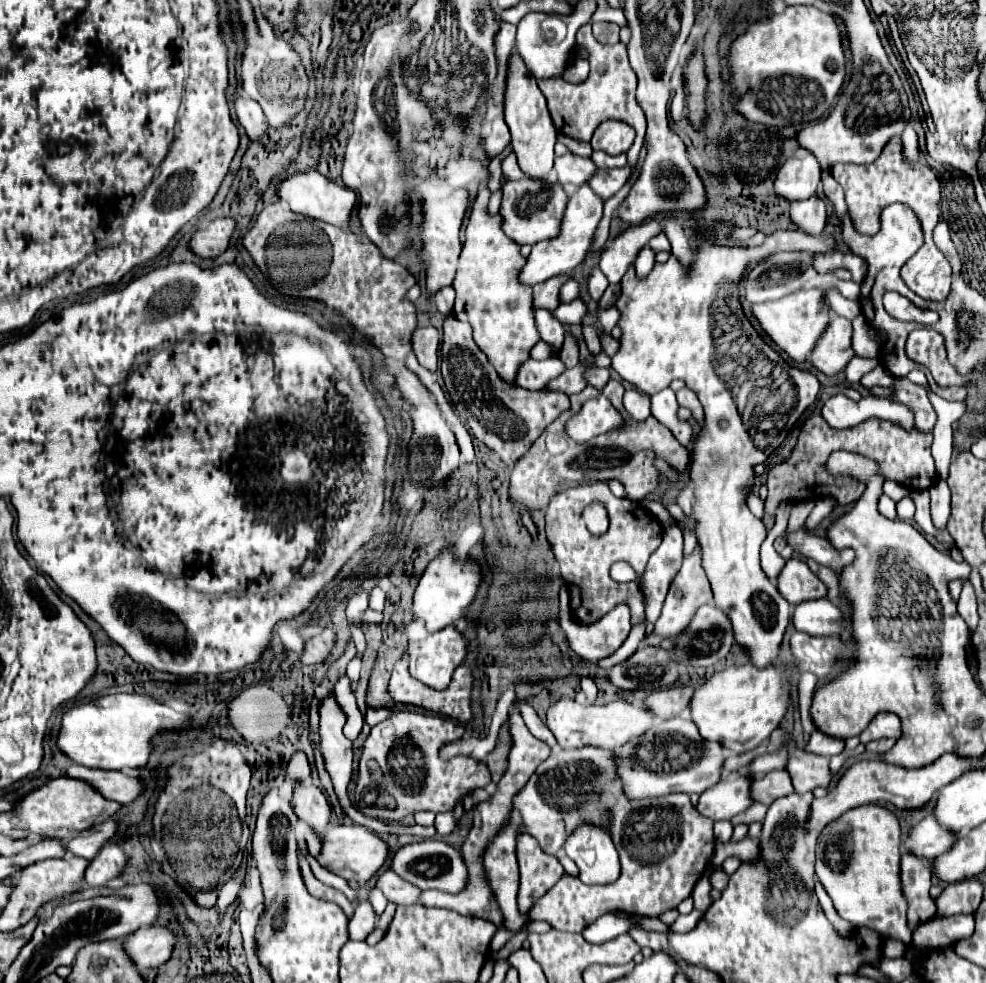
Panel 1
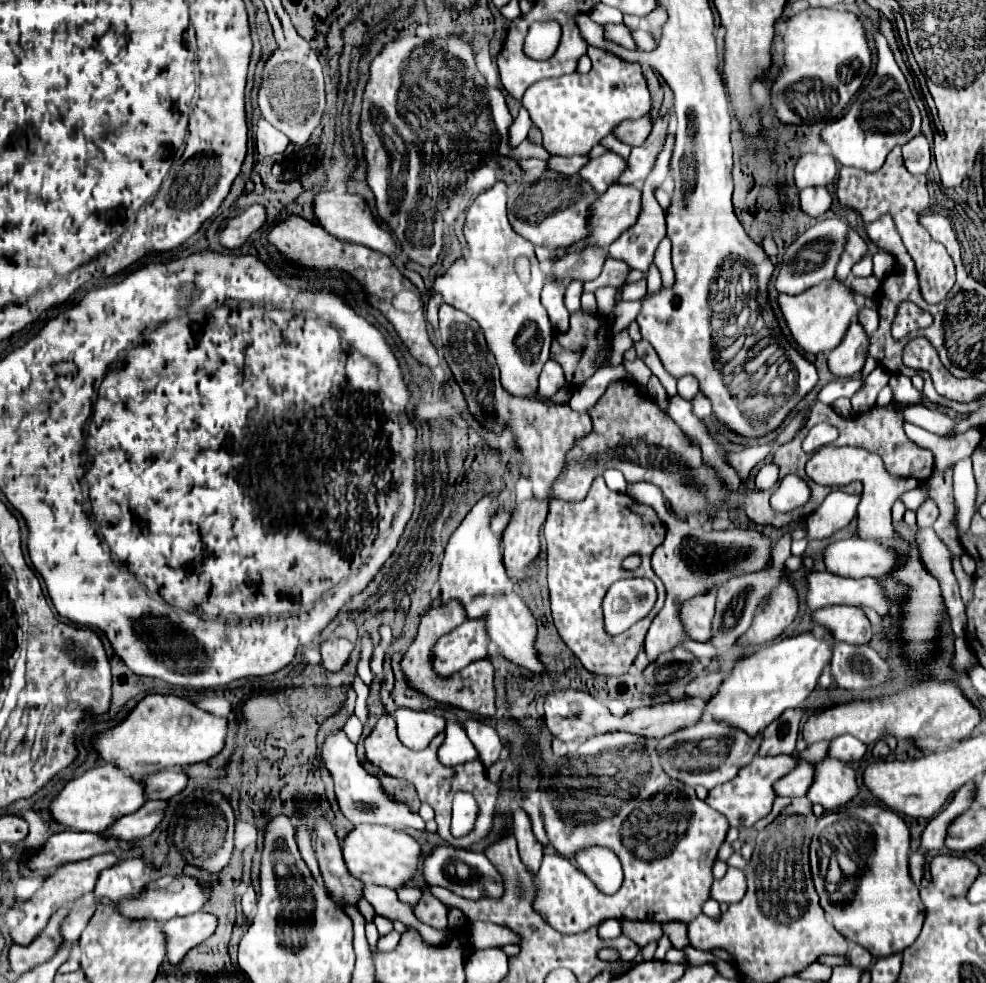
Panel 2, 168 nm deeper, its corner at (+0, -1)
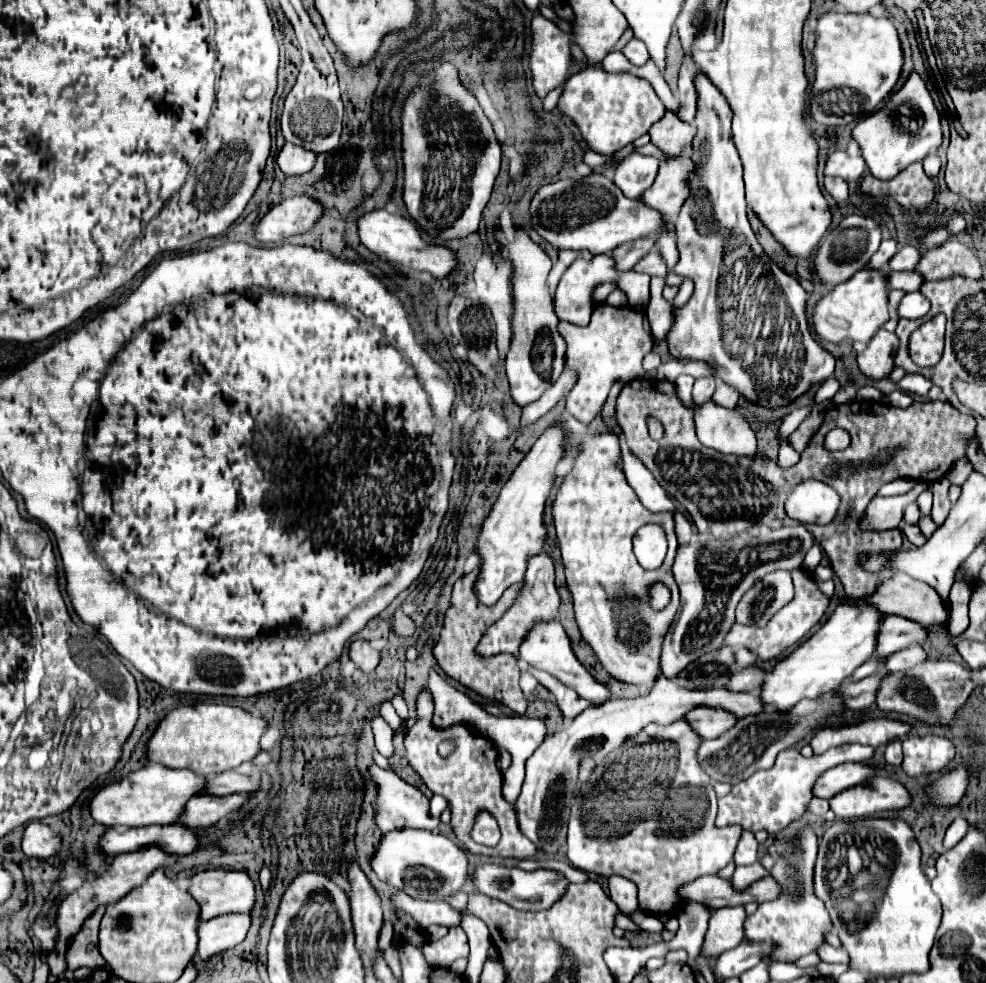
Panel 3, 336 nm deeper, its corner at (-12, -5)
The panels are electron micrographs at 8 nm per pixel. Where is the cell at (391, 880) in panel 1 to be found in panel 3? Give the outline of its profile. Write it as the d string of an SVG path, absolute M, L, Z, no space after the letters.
M450 926L440 942L426 942L424 958L434 966L450 966L456 958L468 956L468 938L460 926Z

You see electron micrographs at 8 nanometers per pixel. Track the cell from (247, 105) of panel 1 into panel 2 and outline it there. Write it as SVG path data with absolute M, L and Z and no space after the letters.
M264 118L258 122L256 132L256 148L260 156L272 156L280 154L290 146L290 138L286 138L282 132L278 132L272 124L268 124Z

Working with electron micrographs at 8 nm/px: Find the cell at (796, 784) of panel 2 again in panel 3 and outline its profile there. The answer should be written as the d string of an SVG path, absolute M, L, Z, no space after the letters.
M844 762L844 764L838 764L838 766L826 770L824 774L820 774L814 782L812 792L816 798L830 800L838 792L842 792L850 786L856 786L856 784L864 784L870 780L870 776L876 776L876 774L880 774L880 772L866 764Z

